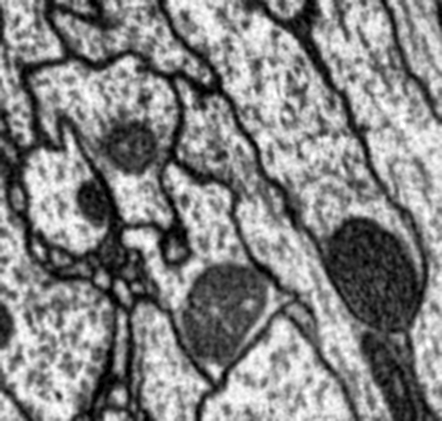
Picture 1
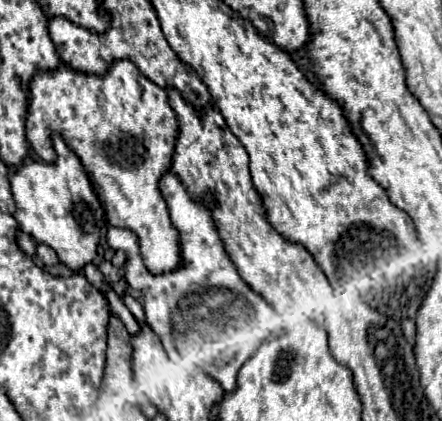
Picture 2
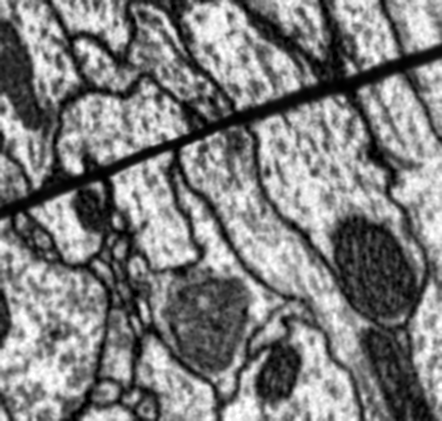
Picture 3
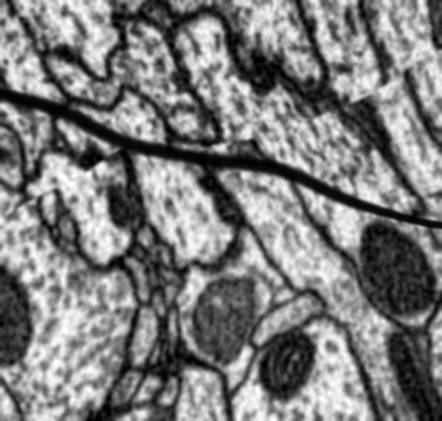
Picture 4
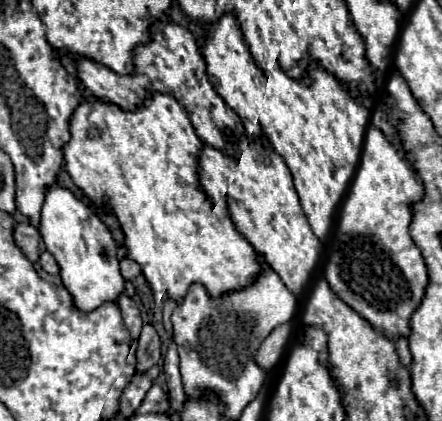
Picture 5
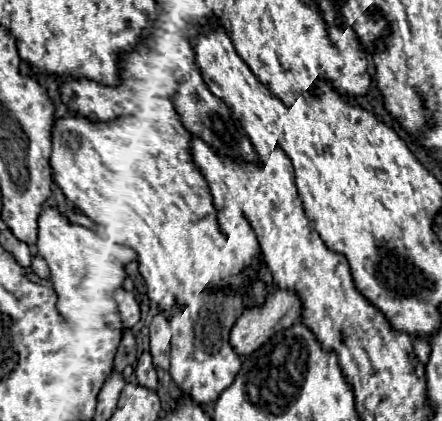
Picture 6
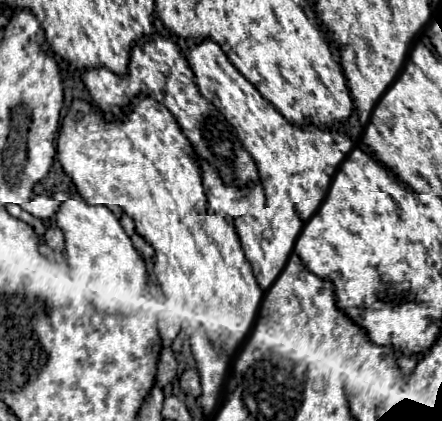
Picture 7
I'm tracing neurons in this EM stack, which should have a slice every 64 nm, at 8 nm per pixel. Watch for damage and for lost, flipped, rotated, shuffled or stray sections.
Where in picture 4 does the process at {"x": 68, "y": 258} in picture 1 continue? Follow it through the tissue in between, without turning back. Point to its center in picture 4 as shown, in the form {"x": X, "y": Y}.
{"x": 66, "y": 227}

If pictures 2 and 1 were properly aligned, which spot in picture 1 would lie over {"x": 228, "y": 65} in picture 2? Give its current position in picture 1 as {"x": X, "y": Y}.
{"x": 242, "y": 55}

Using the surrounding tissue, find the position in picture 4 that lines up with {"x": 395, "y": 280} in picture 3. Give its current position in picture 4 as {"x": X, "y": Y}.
{"x": 416, "y": 278}

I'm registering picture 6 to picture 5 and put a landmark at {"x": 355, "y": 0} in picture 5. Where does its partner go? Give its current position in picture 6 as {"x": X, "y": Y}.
{"x": 329, "y": 16}

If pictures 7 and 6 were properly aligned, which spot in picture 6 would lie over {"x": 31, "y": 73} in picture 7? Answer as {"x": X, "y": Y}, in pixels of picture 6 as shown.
{"x": 9, "y": 98}

